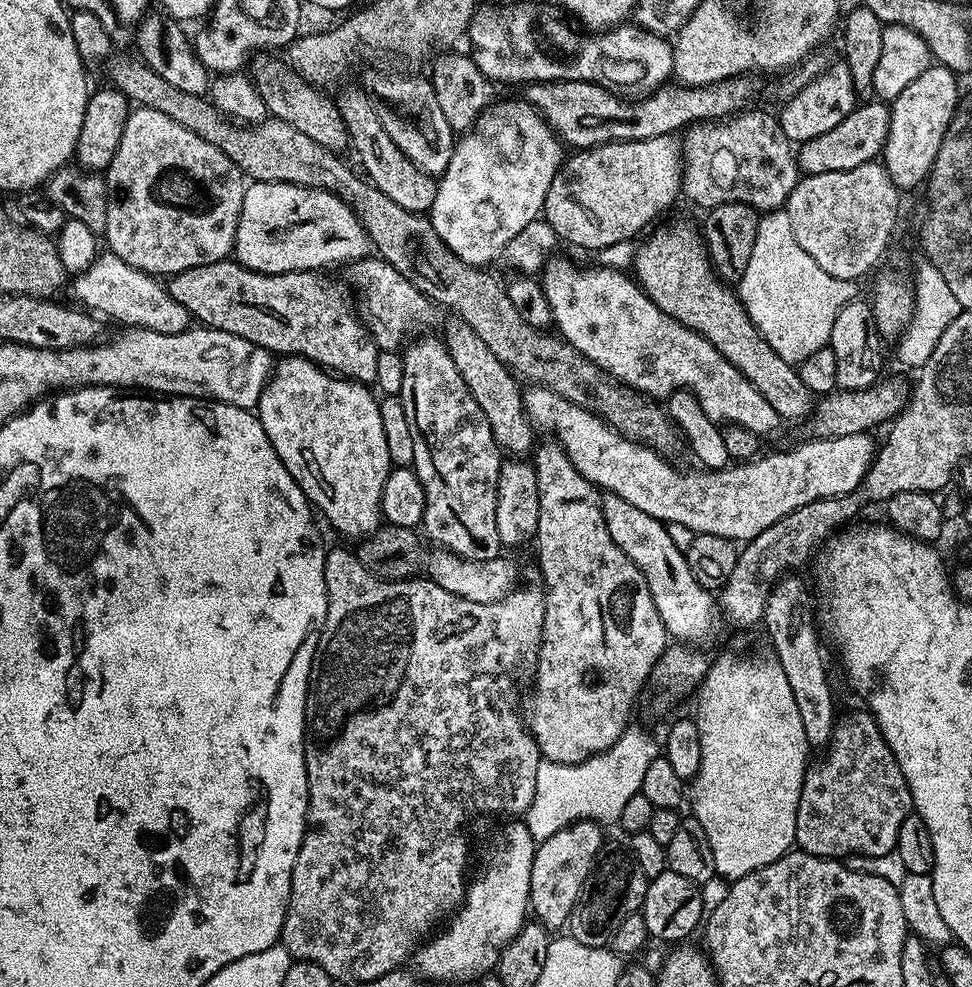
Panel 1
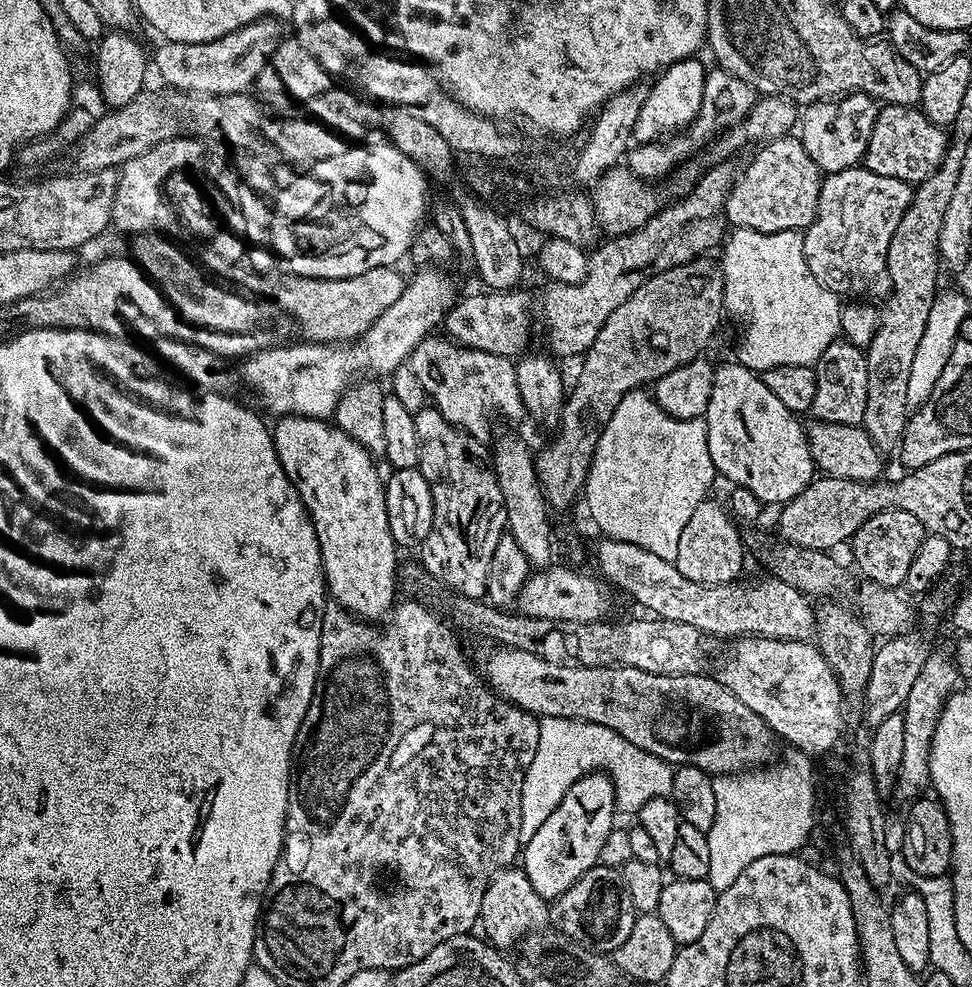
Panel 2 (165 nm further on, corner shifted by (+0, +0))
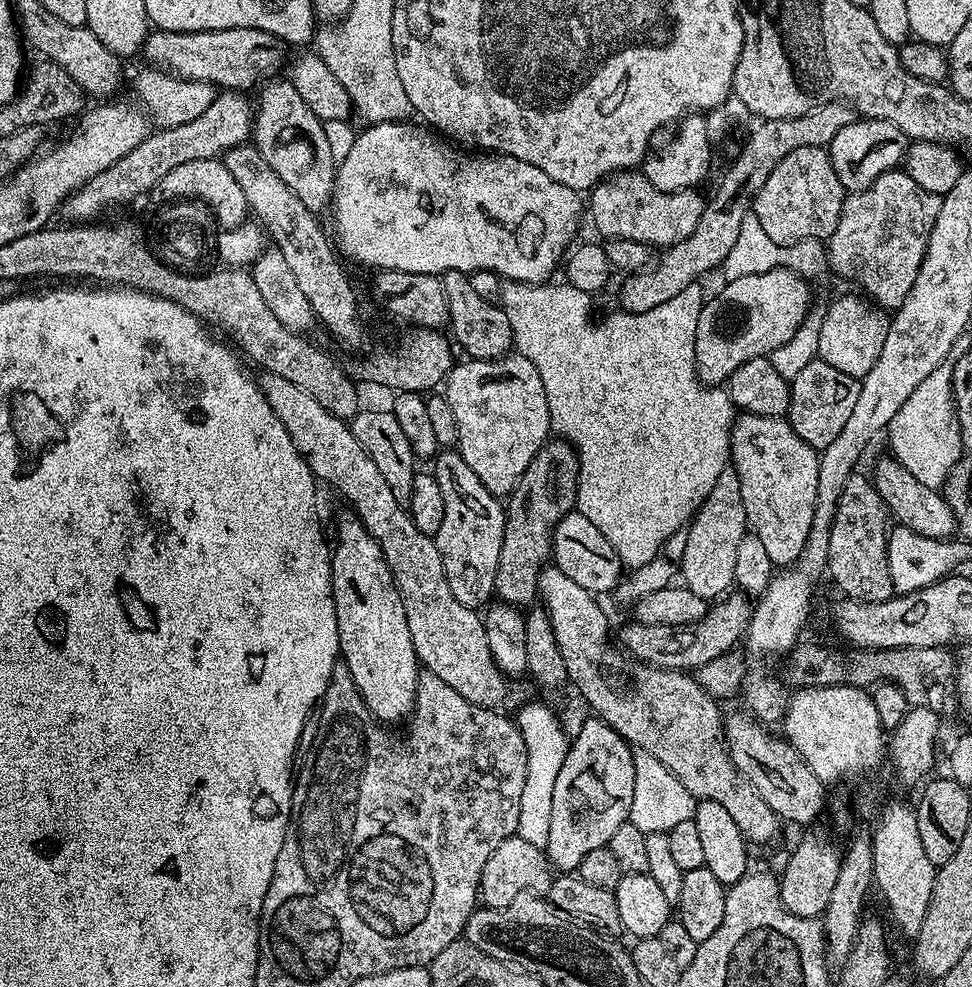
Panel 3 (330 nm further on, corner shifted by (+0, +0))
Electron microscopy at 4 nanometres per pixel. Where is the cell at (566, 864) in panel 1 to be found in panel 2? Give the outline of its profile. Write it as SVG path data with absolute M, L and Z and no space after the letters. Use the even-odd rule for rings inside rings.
M599 770L589 771L587 776L578 778L570 790L558 802L554 814L538 826L534 838L526 841L522 848L522 871L530 878L530 886L549 902L561 896L586 870L596 867L606 834L610 834L617 823L618 809L612 780Z

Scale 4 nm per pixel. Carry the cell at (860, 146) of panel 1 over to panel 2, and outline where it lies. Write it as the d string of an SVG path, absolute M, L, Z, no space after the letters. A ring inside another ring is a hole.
M886 104L876 113L874 130L870 134L862 164L874 174L905 180L915 186L938 170L948 149L949 139L949 133L941 125L930 122L919 107Z

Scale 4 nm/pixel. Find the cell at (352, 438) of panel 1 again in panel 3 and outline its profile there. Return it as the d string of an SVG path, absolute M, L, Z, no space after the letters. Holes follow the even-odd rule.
M348 514L348 517L341 522L336 528L336 544L331 549L332 553L332 597L334 598L334 606L336 607L336 621L338 622L338 638L340 639L340 656L342 664L346 667L347 675L351 676L356 688L360 692L360 698L364 701L367 711L371 712L377 720L381 722L389 722L388 720L404 720L407 721L412 715L412 707L416 705L416 678L418 675L418 661L416 659L416 651L414 650L414 642L410 638L410 626L406 622L406 610L400 601L400 592L396 589L396 580L390 574L390 566L386 562L386 558L380 549L380 543L366 530L366 526L355 515Z

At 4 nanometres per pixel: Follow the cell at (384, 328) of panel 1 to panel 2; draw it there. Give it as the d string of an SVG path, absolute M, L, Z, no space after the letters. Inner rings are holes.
M430 334L412 351L410 363L414 374L418 374L418 382L422 382L425 397L430 398L431 403L441 412L455 428L473 436L481 442L492 432L492 419L496 415L505 416L508 420L516 420L525 415L524 403L518 394L518 378L516 377L516 365L509 357L498 354L488 354L482 350L465 348L463 344L456 343L447 335Z

